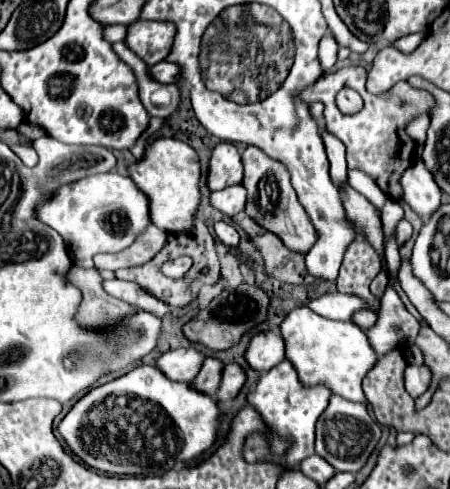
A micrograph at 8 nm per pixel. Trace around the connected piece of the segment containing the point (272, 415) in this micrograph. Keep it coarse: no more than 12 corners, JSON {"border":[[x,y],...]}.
{"border":[[286,359],[246,397],[264,425],[292,441],[272,463],[314,455],[314,425],[332,391],[300,385]]}

